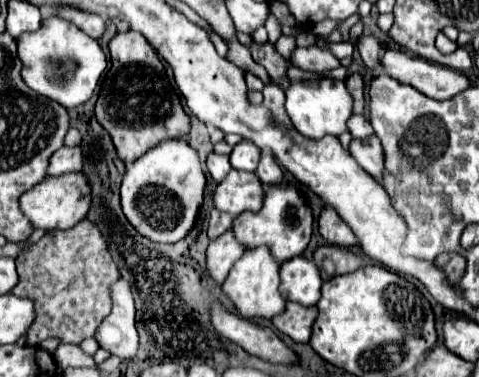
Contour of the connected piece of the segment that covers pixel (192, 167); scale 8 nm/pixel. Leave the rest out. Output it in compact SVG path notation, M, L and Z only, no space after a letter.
M167 139L127 167L121 183L121 205L127 221L139 235L155 243L177 243L195 223L197 211L203 203L203 189L205 173L197 151L185 141Z

